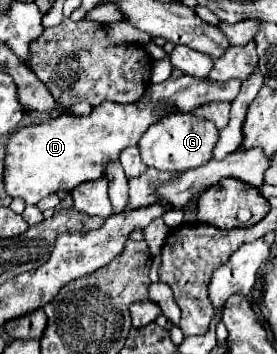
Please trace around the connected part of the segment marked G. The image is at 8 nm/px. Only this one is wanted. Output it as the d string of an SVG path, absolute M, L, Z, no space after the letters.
M171 113L171 115L165 115L161 121L153 123L145 131L145 135L139 139L137 147L147 167L155 167L159 171L181 173L181 171L195 169L211 161L215 143L217 143L217 127L211 121L199 119L193 113Z

